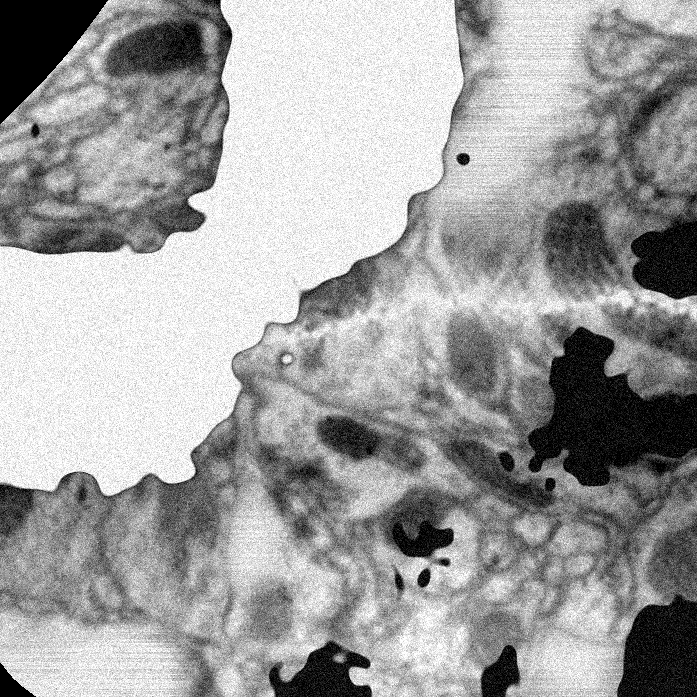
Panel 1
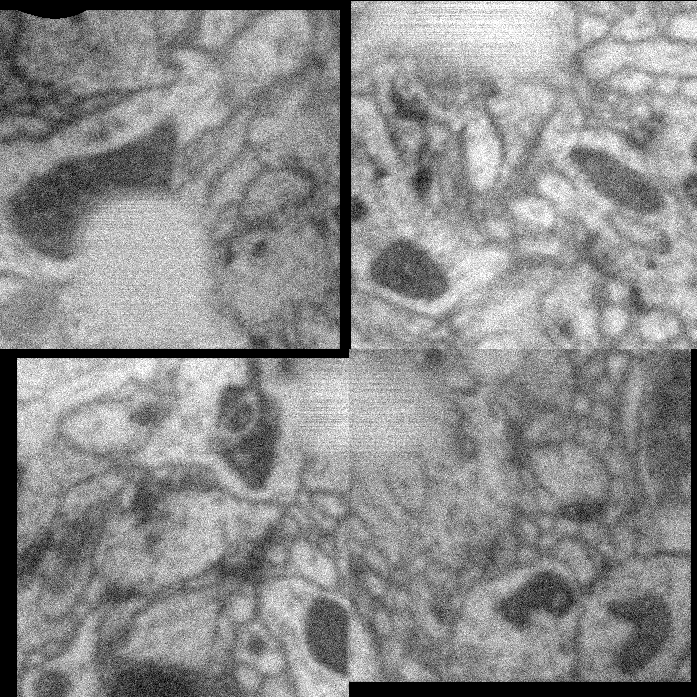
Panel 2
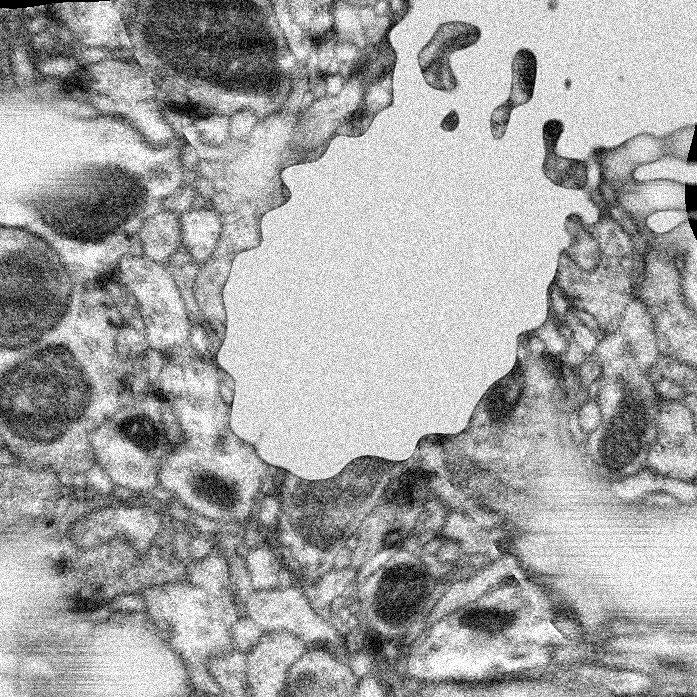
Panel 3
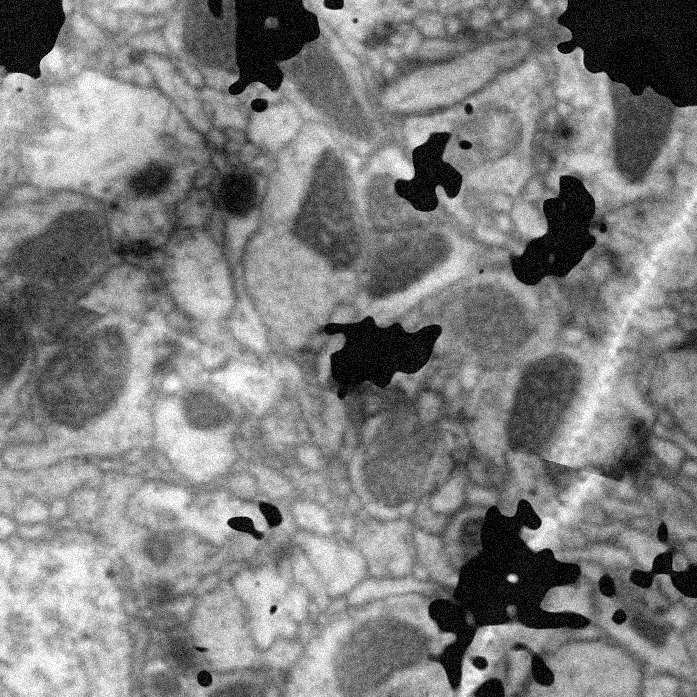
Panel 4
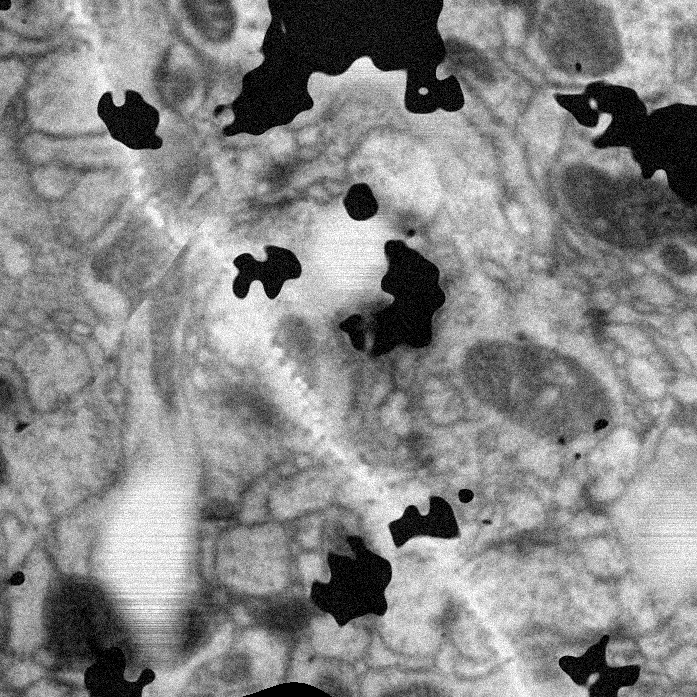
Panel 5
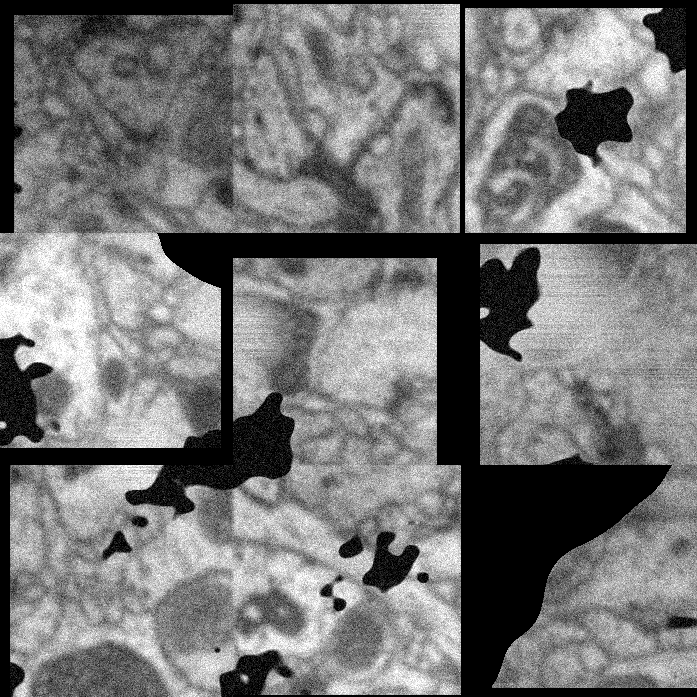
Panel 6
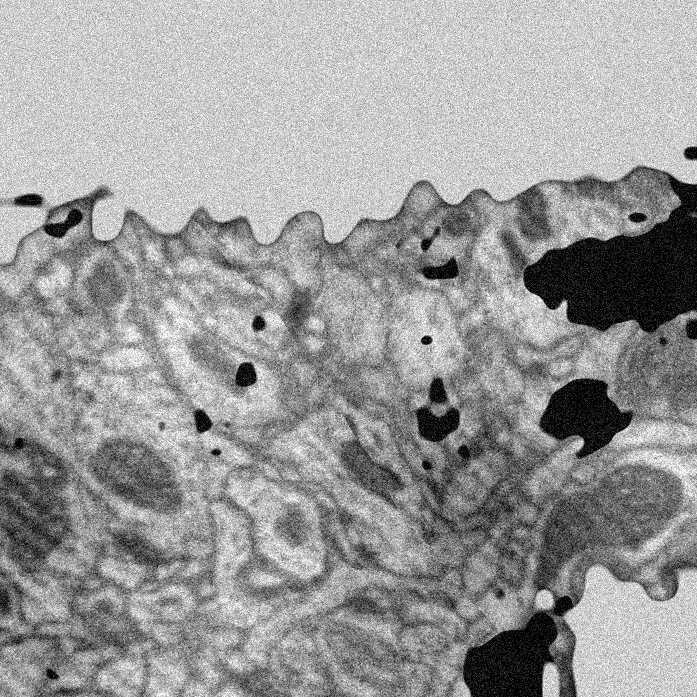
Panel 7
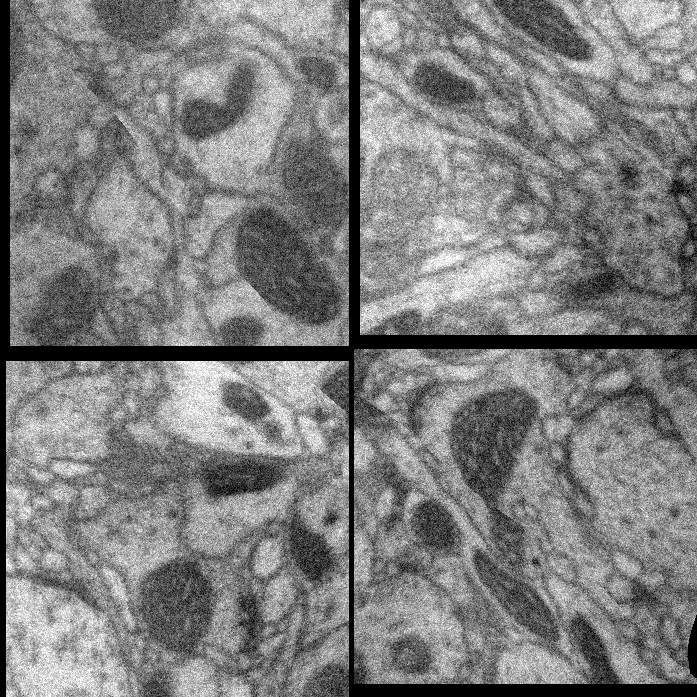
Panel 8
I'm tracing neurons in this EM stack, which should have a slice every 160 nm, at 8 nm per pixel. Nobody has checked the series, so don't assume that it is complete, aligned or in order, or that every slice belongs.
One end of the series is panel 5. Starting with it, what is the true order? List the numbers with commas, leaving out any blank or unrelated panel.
5, 7, 2, 6, 3, 4, 1, 8

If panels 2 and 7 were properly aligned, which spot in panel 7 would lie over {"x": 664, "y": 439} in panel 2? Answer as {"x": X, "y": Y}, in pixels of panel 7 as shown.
{"x": 117, "y": 271}

